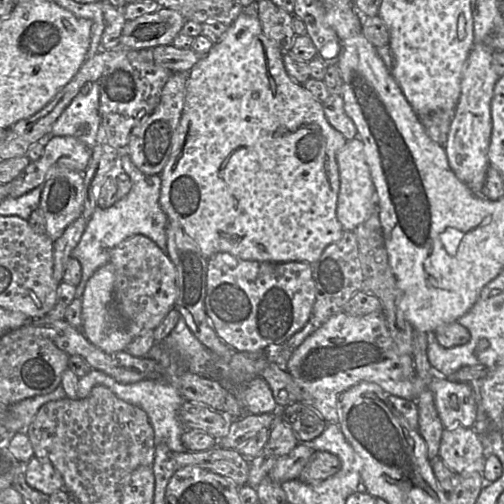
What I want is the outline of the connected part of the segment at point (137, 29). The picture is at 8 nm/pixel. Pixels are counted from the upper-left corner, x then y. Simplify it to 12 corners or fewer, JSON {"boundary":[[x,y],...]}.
{"boundary":[[161,7],[126,21],[119,47],[172,44],[186,21]]}

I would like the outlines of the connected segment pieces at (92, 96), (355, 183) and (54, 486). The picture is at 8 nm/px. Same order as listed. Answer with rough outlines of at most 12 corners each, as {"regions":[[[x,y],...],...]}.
{"regions":[[[100,87],[72,99],[44,140],[73,136],[93,149]],[[360,138],[336,155],[336,216],[344,231],[366,221],[376,191]],[[33,456],[24,465],[28,485],[46,497],[64,489],[61,474]]]}

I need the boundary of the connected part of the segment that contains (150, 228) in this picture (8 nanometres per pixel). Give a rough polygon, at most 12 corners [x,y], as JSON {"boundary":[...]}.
{"boundary":[[126,150],[130,192],[95,209],[72,257],[82,266],[80,299],[110,251],[142,234],[167,254],[161,177],[143,173]]}

